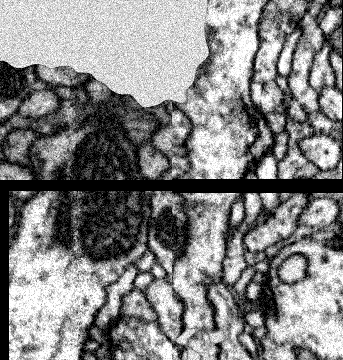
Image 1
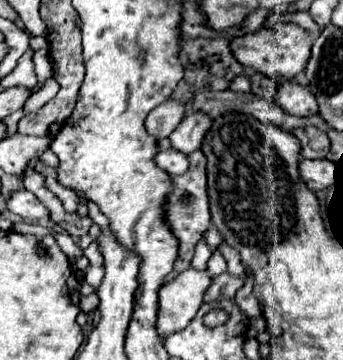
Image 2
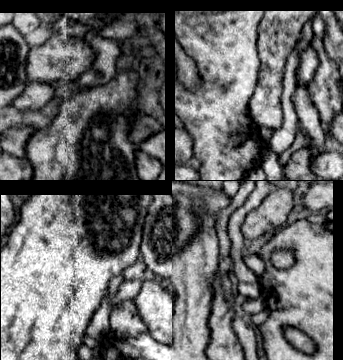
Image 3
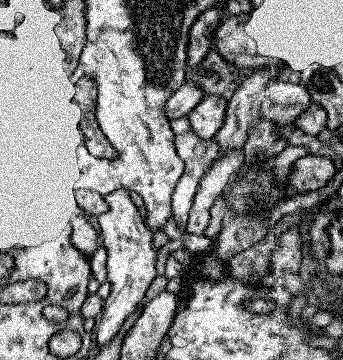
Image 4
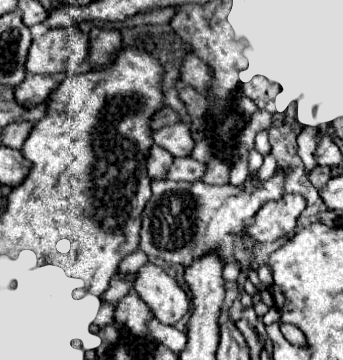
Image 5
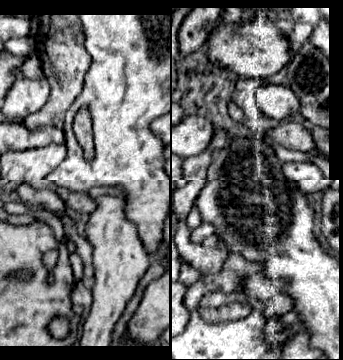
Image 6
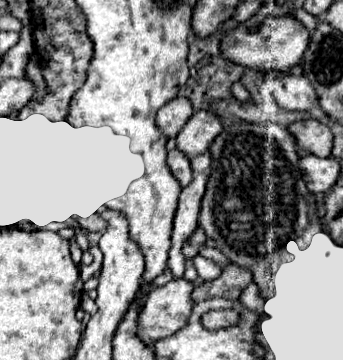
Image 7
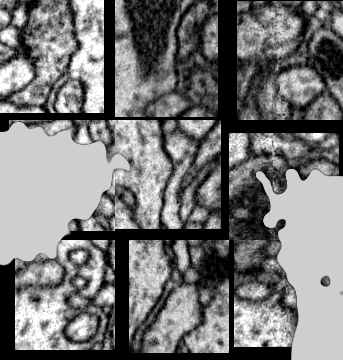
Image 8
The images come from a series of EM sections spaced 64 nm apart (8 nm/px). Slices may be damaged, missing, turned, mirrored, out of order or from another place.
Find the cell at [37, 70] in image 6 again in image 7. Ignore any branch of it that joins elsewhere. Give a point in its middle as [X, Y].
[33, 70]

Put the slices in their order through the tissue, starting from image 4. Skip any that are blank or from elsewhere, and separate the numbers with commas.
4, 8, 6, 7, 2, 1, 3, 5

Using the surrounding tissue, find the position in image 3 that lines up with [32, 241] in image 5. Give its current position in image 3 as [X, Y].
[40, 253]

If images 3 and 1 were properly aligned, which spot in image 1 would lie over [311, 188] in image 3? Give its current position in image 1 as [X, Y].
[320, 200]

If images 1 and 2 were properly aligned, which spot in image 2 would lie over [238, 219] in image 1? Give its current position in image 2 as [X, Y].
[93, 206]

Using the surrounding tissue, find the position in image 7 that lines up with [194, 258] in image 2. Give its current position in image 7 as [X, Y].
[184, 265]

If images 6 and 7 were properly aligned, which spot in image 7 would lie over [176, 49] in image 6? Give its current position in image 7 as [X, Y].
[188, 41]

